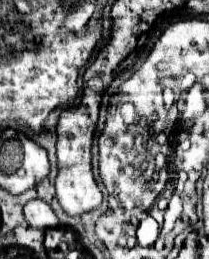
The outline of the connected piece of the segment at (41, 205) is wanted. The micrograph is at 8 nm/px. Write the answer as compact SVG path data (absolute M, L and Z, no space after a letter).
M40 199L30 201L30 203L24 205L24 217L26 217L26 221L28 221L30 227L40 229L40 231L58 227L58 219L56 219L52 207L48 203L40 201Z

